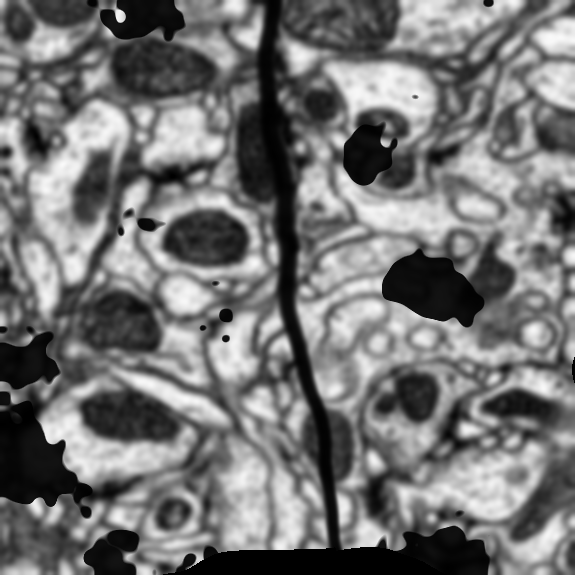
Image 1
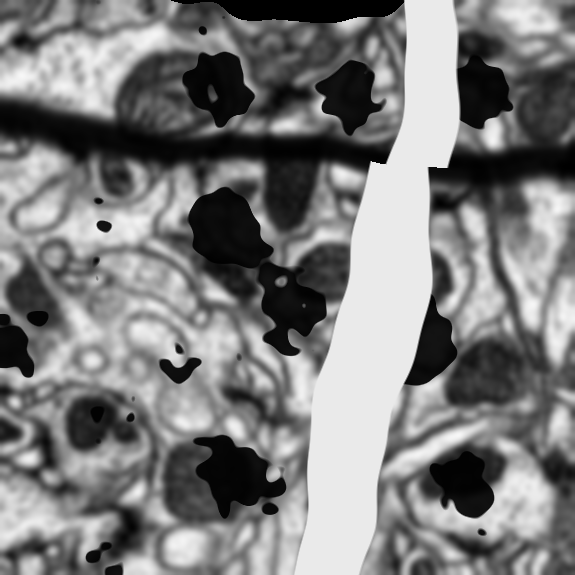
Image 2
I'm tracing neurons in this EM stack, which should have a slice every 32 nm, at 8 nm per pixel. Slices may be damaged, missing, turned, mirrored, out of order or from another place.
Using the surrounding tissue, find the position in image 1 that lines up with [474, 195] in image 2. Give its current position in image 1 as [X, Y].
[135, 174]

